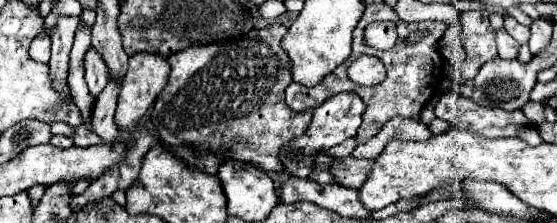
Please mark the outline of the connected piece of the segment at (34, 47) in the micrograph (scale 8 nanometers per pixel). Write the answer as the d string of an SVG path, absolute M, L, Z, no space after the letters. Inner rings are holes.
M43 33L35 37L30 45L29 55L35 61L49 63L51 56L51 37Z

